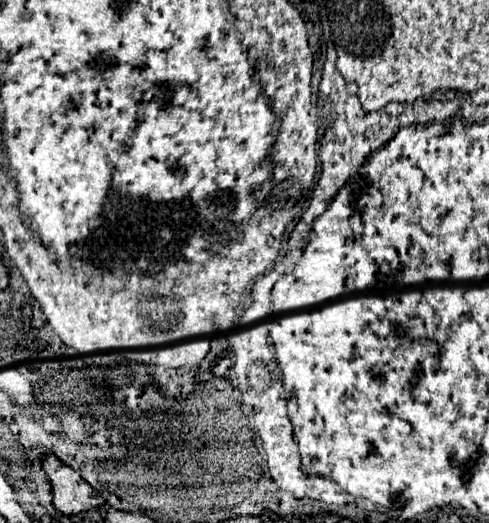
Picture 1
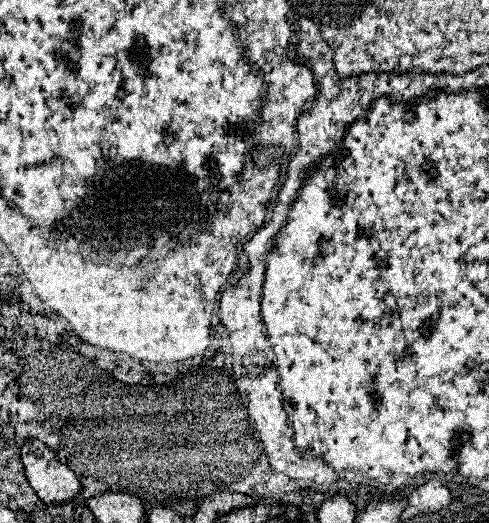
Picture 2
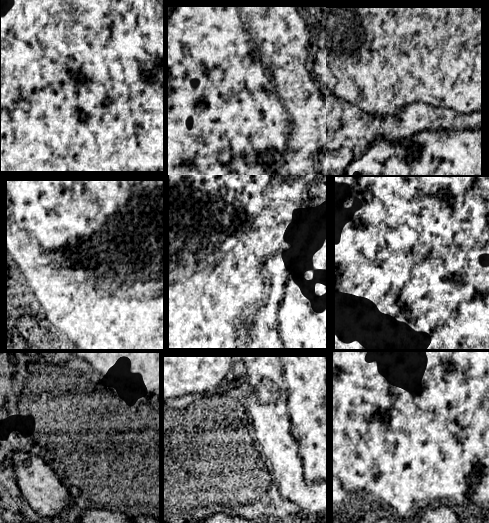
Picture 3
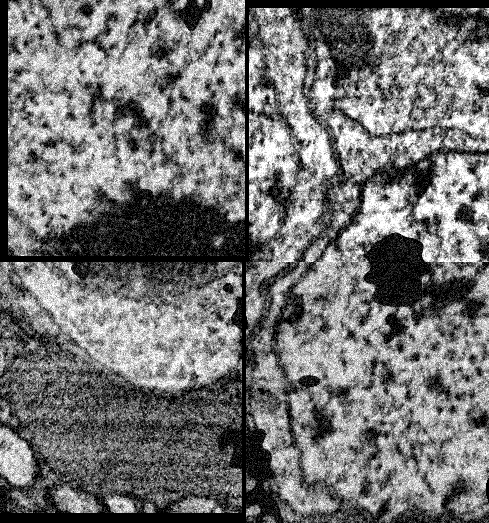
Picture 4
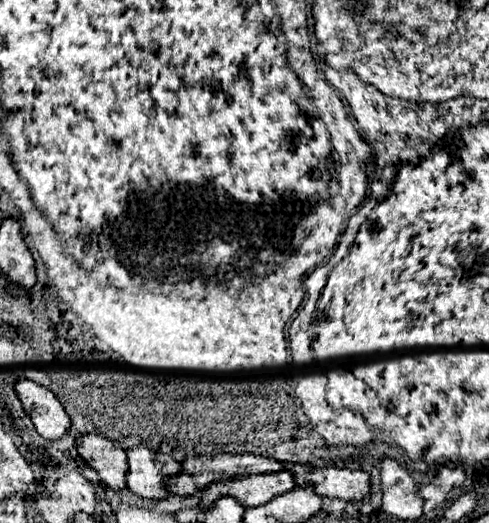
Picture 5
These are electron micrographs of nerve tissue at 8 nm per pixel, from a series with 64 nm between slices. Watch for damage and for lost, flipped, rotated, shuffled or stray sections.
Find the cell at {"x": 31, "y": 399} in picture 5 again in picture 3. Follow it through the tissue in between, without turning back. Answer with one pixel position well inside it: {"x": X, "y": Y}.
{"x": 38, "y": 483}

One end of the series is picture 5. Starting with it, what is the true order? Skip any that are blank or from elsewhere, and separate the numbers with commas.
5, 4, 3, 2, 1

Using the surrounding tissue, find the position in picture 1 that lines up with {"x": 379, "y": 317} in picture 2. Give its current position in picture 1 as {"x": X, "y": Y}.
{"x": 386, "y": 328}

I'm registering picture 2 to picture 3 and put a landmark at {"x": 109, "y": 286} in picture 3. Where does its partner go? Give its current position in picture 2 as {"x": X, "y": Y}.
{"x": 91, "y": 260}

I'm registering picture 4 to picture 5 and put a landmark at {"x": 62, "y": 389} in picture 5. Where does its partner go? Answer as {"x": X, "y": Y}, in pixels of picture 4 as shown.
{"x": 23, "y": 422}

